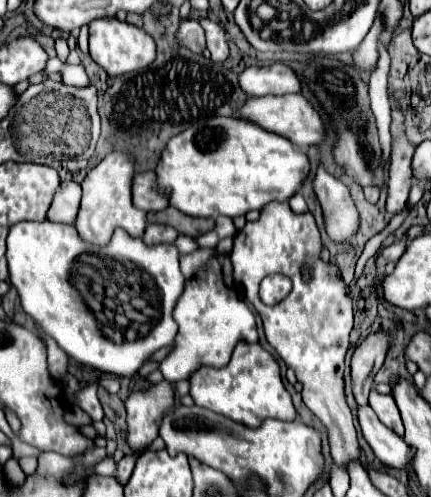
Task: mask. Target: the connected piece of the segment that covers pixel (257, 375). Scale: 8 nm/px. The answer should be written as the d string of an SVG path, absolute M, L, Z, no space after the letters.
M241 341L235 347L229 365L221 369L203 367L195 371L191 377L191 397L199 407L207 407L215 413L227 415L229 419L247 427L259 427L263 419L269 417L281 421L293 421L297 417L291 395L281 381L279 363L259 343L251 345Z

